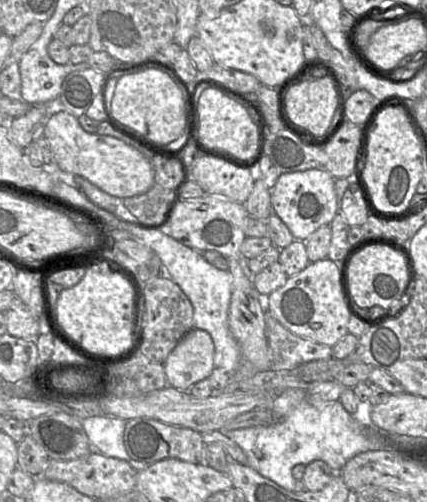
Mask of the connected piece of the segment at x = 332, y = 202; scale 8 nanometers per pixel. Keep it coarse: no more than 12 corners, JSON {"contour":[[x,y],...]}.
{"contour":[[325,169],[282,173],[272,213],[295,240],[329,225],[339,209]]}

